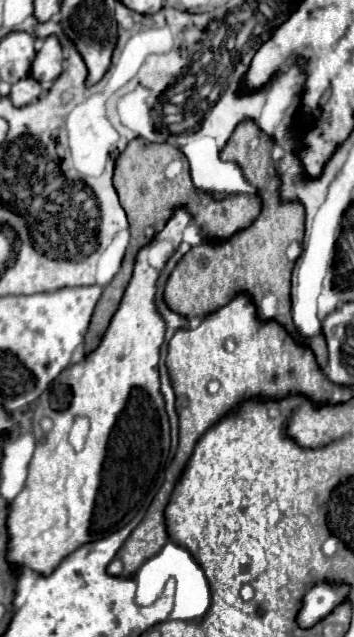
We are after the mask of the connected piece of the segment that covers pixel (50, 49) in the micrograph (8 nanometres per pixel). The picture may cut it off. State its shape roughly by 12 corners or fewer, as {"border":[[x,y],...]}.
{"border":[[49,36],[33,60],[31,76],[53,84],[61,74],[61,44]]}

